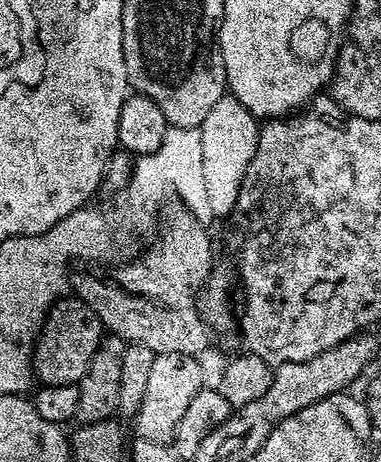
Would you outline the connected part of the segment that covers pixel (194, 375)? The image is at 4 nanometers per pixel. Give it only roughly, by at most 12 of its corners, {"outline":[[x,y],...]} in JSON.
{"outline":[[195,355],[154,356],[132,425],[173,439],[204,386]]}

